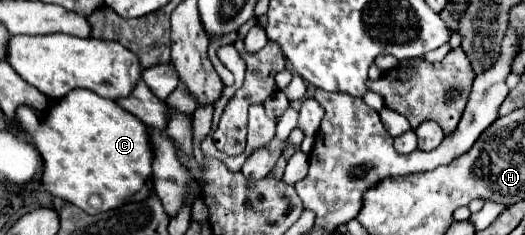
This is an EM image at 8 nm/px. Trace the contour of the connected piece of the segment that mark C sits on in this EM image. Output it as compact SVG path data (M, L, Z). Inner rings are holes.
M72 90L62 102L54 102L46 114L20 106L16 110L16 122L42 156L42 186L52 196L70 200L88 214L106 212L146 198L150 190L146 184L152 178L154 158L148 142L148 128L114 100L98 98L98 94L90 90ZM92 194L100 196L100 208L88 204Z

